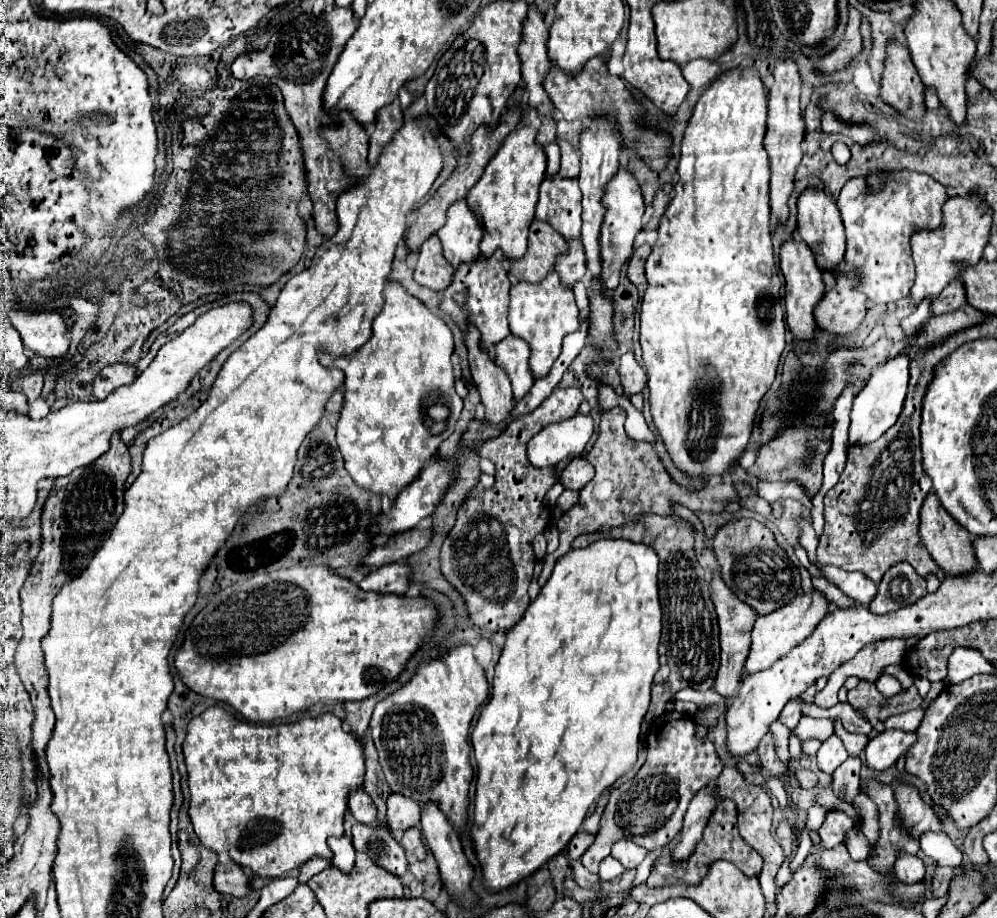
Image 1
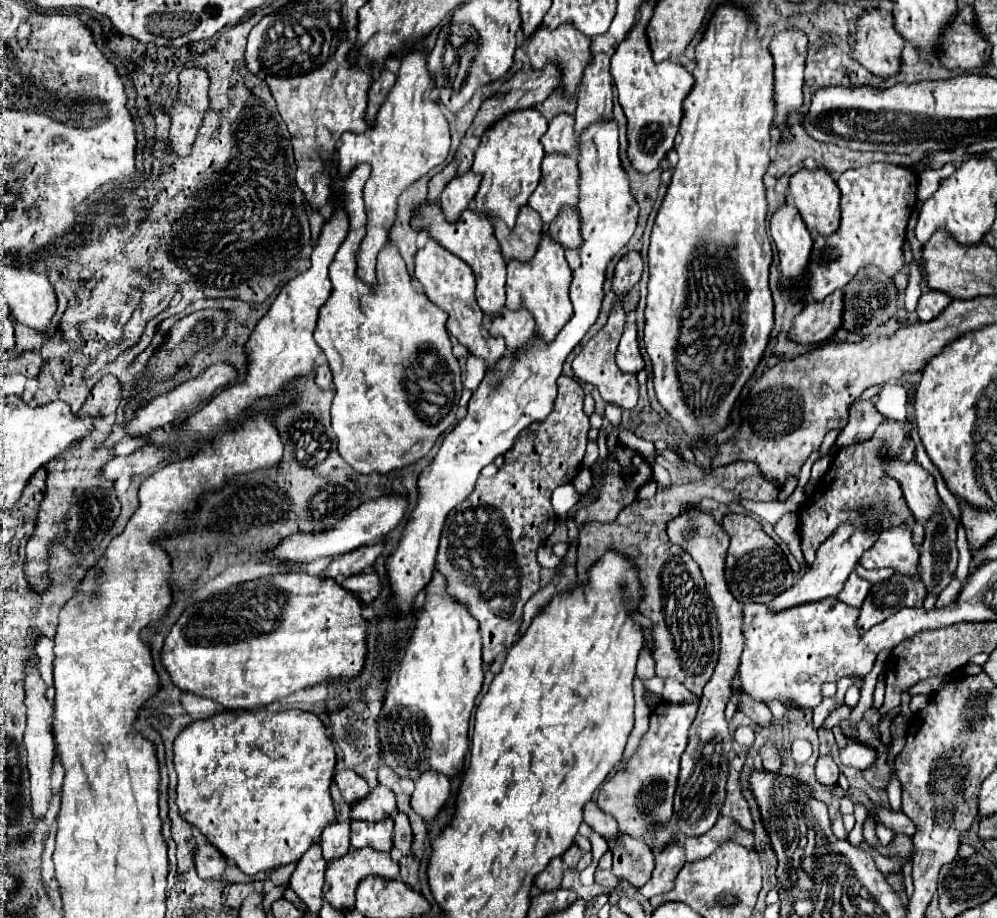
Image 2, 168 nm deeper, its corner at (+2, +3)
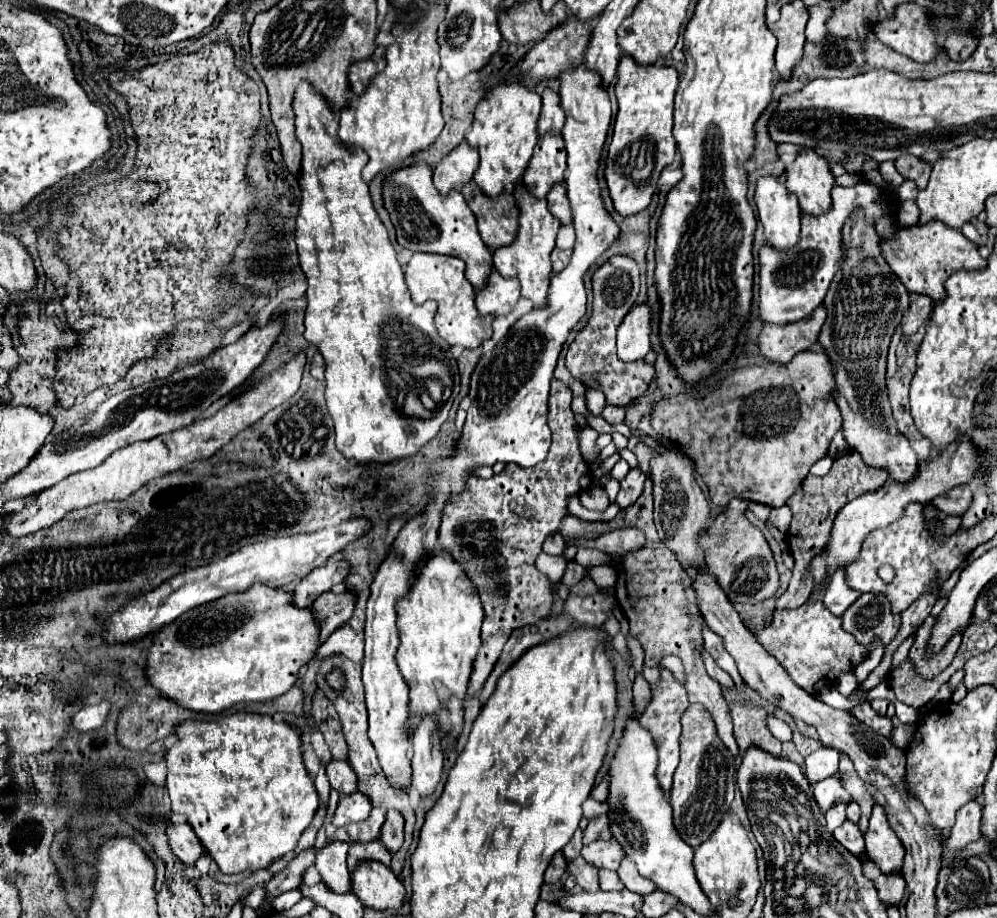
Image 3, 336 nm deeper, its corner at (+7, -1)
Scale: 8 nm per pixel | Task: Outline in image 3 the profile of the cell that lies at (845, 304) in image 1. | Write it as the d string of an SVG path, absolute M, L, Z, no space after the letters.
M819 306L809 318L803 318L801 322L785 326L767 324L757 338L761 356L777 364L789 362L795 354L815 346L823 322L825 322L825 308Z

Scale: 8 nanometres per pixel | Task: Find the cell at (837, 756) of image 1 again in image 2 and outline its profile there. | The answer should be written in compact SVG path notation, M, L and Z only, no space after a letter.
M824 754L816 760L816 780L820 784L826 784L826 786L832 786L838 782L838 764L832 760L832 754Z

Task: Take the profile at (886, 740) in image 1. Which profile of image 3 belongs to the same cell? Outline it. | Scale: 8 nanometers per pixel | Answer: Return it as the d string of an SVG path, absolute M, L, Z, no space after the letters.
M821 746L819 750L811 752L805 758L803 772L805 772L809 784L815 784L819 780L825 780L825 778L833 776L837 772L837 766L839 766L839 752L833 750L833 748Z

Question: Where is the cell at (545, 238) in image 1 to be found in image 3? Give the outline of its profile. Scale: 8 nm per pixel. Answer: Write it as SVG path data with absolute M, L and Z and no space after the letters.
M473 180L465 182L461 194L475 214L479 234L491 252L513 242L519 226L519 210L515 206L513 194L501 194L501 198L485 198Z

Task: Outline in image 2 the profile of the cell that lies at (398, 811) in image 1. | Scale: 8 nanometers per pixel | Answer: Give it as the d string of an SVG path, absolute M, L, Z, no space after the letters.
M378 786L366 800L360 800L352 806L352 820L380 822L382 818L392 818L396 812L398 808L394 792L386 790L386 786Z

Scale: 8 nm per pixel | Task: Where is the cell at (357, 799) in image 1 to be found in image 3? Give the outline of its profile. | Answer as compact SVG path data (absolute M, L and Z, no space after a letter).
M331 760L327 764L327 776L331 782L331 788L339 790L343 796L349 796L357 790L357 778L349 762L345 760Z

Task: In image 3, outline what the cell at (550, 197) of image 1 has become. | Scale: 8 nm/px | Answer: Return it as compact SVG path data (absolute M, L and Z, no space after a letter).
M561 134L539 136L537 150L523 174L523 184L531 190L533 196L545 198L547 192L559 184L565 176L565 144Z

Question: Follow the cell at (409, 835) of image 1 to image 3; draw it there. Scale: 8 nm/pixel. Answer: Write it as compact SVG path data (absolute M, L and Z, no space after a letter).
M387 810L379 840L387 846L389 852L397 852L401 848L401 844L403 844L403 818L397 810Z

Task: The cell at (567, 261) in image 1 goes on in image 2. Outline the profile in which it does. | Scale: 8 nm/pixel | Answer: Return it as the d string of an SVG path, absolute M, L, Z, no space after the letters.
M564 210L548 226L548 234L554 242L564 246L564 250L578 250L578 246L582 246L580 222L578 222L578 214L574 210Z

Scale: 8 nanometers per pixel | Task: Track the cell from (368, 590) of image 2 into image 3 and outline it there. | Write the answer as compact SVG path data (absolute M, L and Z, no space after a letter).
M343 592L343 594L321 594L313 604L313 618L321 622L321 642L325 642L341 624L345 624L355 608L357 596L353 592Z

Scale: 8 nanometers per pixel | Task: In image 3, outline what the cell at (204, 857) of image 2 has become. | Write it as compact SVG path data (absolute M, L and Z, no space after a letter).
M165 820L167 828L167 838L169 838L169 848L173 854L187 866L193 866L197 858L203 854L203 846L199 838L195 836L193 828L189 824L175 824L171 820Z

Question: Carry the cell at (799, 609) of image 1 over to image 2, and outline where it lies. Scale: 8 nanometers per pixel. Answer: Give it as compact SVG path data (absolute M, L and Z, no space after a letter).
M848 522L842 524L842 526L818 548L816 560L814 560L814 564L808 568L808 572L806 572L790 590L786 590L786 592L780 594L778 598L774 598L774 602L768 602L770 610L788 610L790 606L802 606L802 604L806 604L806 602L818 602L818 600L822 600L822 598L836 596L836 594L842 590L842 586L844 586L846 578L850 576L850 572L854 570L856 562L860 560L862 552L868 550L868 548L876 542L878 534L880 534L878 530L872 532L872 530L866 530L864 526L862 526L862 528L854 528L854 526L848 524Z

